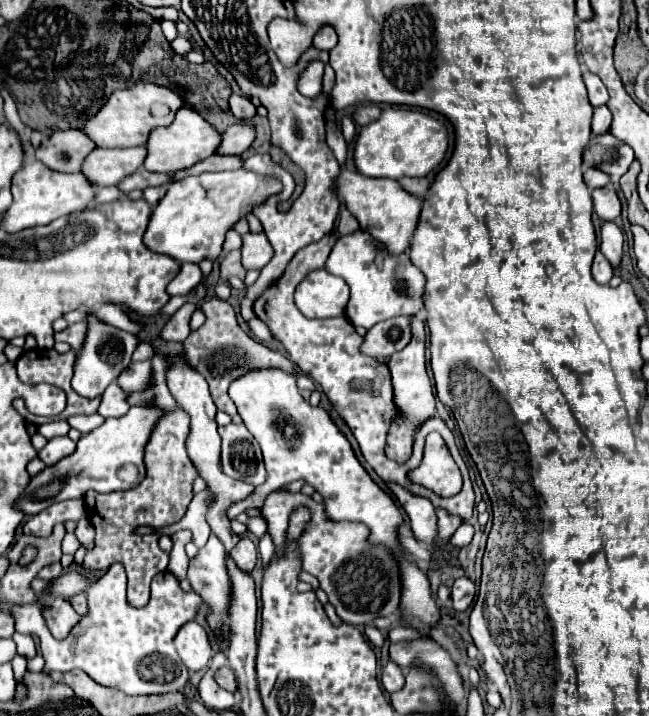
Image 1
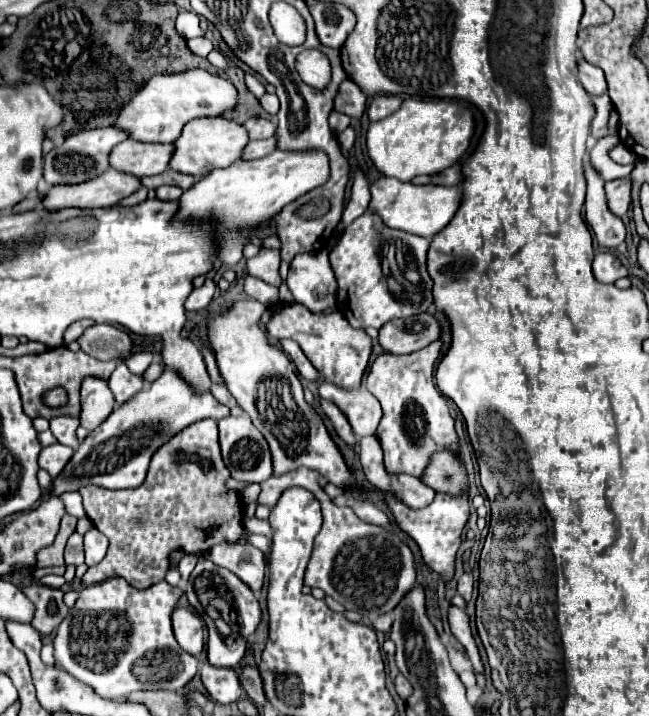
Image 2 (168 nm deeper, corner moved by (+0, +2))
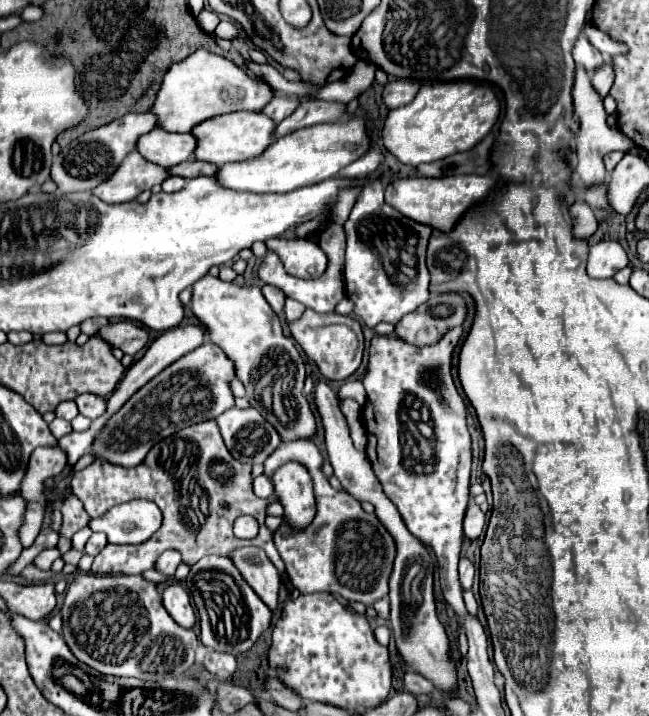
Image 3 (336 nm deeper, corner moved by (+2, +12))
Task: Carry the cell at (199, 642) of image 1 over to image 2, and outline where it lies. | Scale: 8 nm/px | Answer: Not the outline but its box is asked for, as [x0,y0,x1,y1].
[173,606,203,654]

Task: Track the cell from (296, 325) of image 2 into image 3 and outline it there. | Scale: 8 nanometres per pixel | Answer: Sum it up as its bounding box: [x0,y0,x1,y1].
[287,310,364,378]

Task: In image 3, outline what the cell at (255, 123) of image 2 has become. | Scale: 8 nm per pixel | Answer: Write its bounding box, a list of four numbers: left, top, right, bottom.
[261,96,299,122]

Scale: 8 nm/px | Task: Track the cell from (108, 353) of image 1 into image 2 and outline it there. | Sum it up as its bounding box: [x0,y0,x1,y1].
[81,378,115,432]

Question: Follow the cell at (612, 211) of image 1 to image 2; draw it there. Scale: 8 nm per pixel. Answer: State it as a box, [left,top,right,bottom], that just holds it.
[605,176,631,218]

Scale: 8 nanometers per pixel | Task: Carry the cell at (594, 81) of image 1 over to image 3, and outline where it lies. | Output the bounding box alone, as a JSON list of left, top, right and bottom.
[573,34,603,74]

